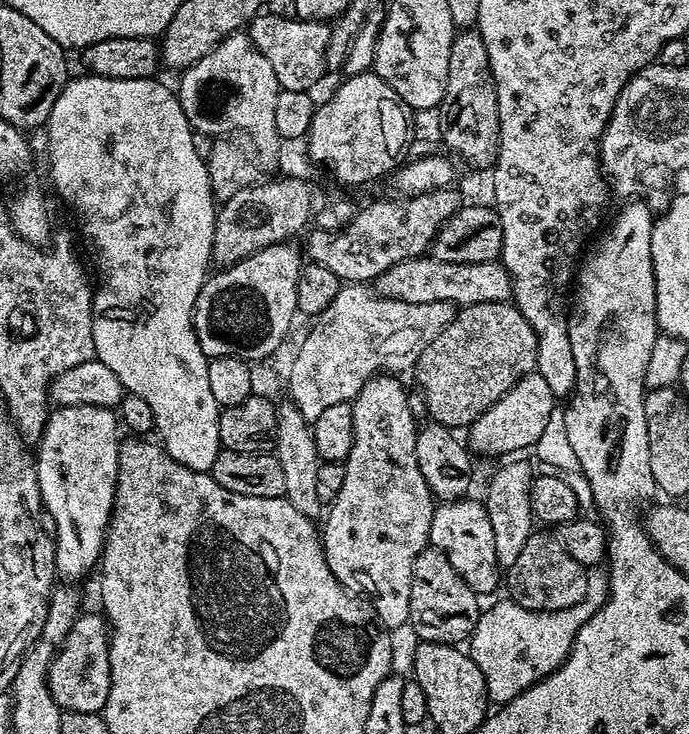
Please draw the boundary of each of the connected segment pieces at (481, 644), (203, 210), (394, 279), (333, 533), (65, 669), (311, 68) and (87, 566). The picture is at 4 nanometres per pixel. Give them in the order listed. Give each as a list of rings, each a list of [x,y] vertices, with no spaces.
[[[596,570],[588,577],[586,598],[569,608],[535,612],[518,606],[510,598],[503,598],[493,608],[485,607],[470,637],[470,655],[486,678],[489,701],[496,706],[509,704],[531,684],[557,672],[572,653],[578,630],[607,602],[608,594],[608,577]]]
[[[83,74],[84,76],[73,75],[68,81],[68,85],[62,90],[62,94],[58,94],[58,102],[54,102],[54,110],[50,110],[50,118],[46,125],[46,153],[48,152],[48,160],[52,163],[52,184],[56,187],[56,192],[73,208],[74,211],[80,215],[80,228],[84,231],[84,236],[88,239],[90,247],[96,251],[96,272],[100,275],[100,284],[98,280],[98,287],[95,289],[92,297],[92,329],[94,330],[94,350],[96,351],[95,359],[101,360],[106,366],[110,366],[110,370],[114,370],[114,374],[118,374],[118,378],[123,382],[125,393],[143,398],[146,402],[150,402],[150,408],[154,410],[154,420],[156,426],[154,429],[155,435],[158,437],[159,443],[162,445],[165,452],[170,454],[170,458],[174,458],[174,462],[178,462],[182,466],[192,468],[195,472],[211,473],[214,466],[214,458],[218,458],[220,453],[220,435],[218,434],[218,422],[220,421],[221,406],[214,398],[214,393],[210,391],[210,370],[208,369],[209,356],[202,350],[202,346],[196,337],[194,330],[194,322],[192,315],[196,309],[198,302],[198,294],[202,290],[206,277],[210,272],[210,261],[212,258],[212,239],[214,238],[214,226],[216,225],[216,214],[218,211],[217,201],[212,195],[212,187],[210,186],[210,178],[208,177],[208,165],[205,157],[196,149],[197,137],[192,131],[190,122],[186,118],[186,114],[180,105],[179,95],[175,91],[172,92],[166,85],[160,81],[160,78],[153,78],[147,76],[146,78],[102,78],[101,76],[93,76],[91,74]]]
[[[425,254],[416,257],[415,260],[403,260],[390,266],[390,270],[386,270],[374,281],[374,288],[379,295],[388,296],[391,300],[405,300],[406,302],[446,302],[448,300],[457,306],[467,306],[482,302],[507,301],[512,295],[512,277],[509,276],[503,264],[496,260],[459,264],[458,262],[433,260],[431,255]]]
[[[392,374],[372,377],[352,401],[354,442],[348,459],[343,461],[346,482],[342,484],[338,498],[334,498],[327,509],[328,521],[322,524],[324,557],[330,570],[337,580],[357,584],[372,599],[370,608],[375,619],[388,630],[408,624],[414,562],[420,551],[429,547],[428,535],[434,511],[434,497],[426,478],[422,478],[422,470],[418,470],[418,420],[411,414],[407,400],[409,393],[399,380]]]
[[[85,611],[74,622],[70,634],[56,651],[48,671],[54,702],[65,712],[103,713],[110,694],[110,629],[103,615]]]
[[[264,10],[252,19],[252,23],[248,25],[246,31],[249,38],[252,39],[253,48],[257,48],[270,62],[270,66],[274,66],[274,70],[278,74],[278,82],[281,89],[307,92],[313,87],[311,84],[320,75],[325,75],[324,59],[326,58],[326,42],[330,42],[330,34],[332,33],[331,27],[325,21],[278,18],[274,14],[270,14],[267,10]]]
[[[75,404],[69,408],[57,407],[48,417],[48,425],[45,426],[44,432],[40,435],[38,447],[40,449],[34,452],[34,463],[36,465],[36,477],[40,487],[40,503],[47,519],[52,519],[51,527],[54,529],[54,543],[56,546],[56,571],[59,579],[64,582],[76,582],[80,580],[88,571],[95,569],[99,565],[104,554],[104,537],[108,530],[108,521],[112,519],[112,506],[116,503],[116,479],[120,469],[120,446],[122,443],[121,425],[118,423],[118,416],[111,408],[102,406],[86,406],[85,404]]]

